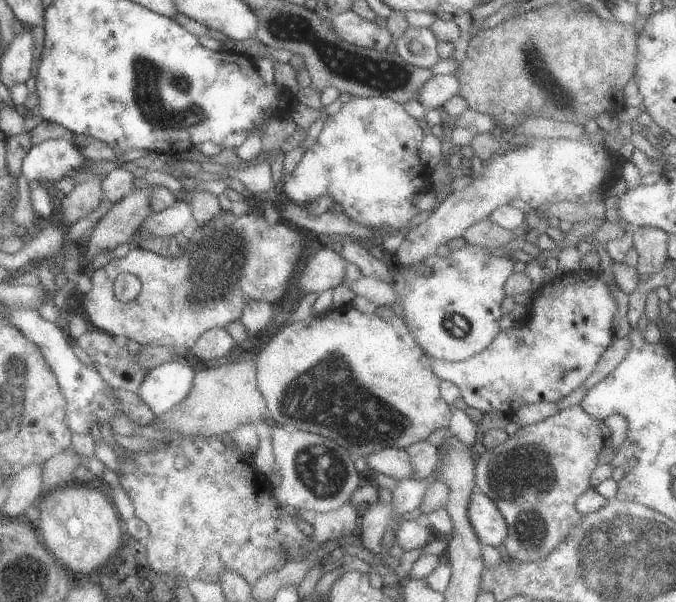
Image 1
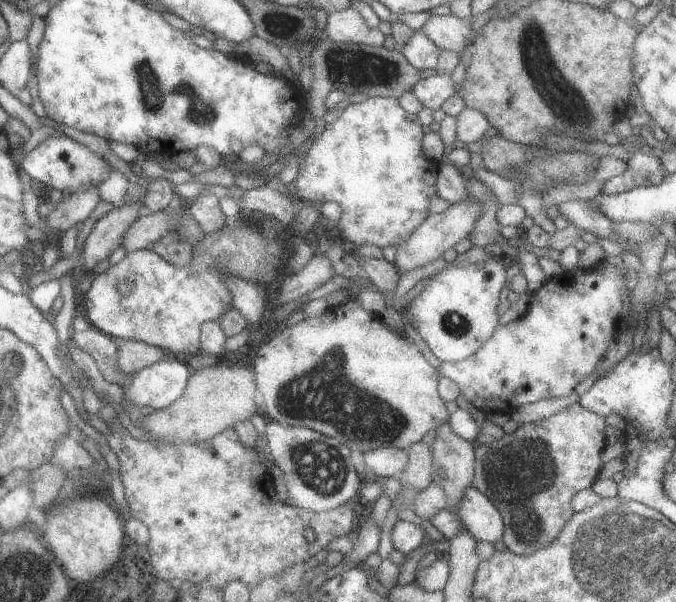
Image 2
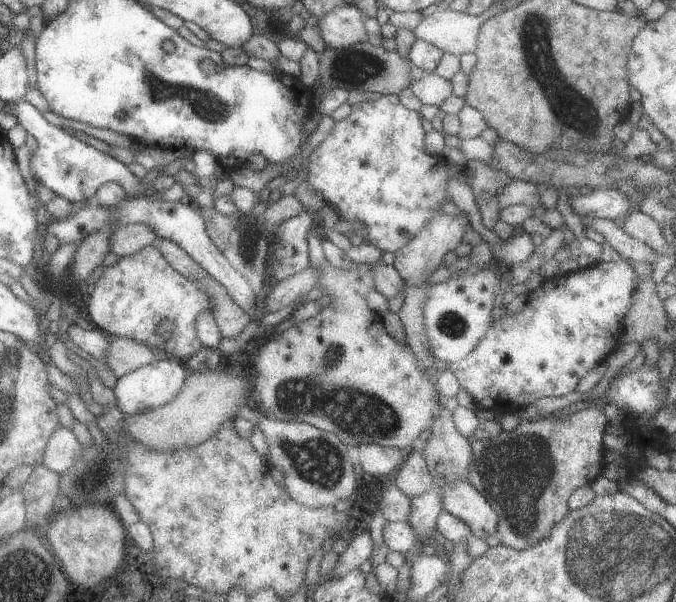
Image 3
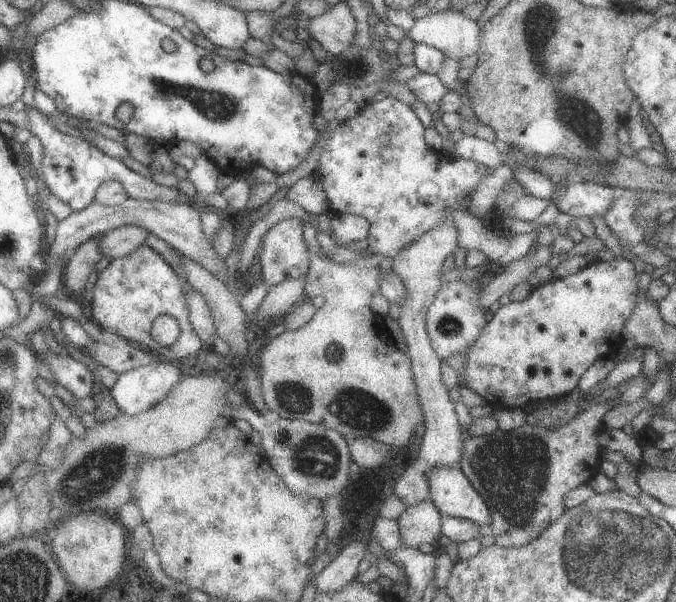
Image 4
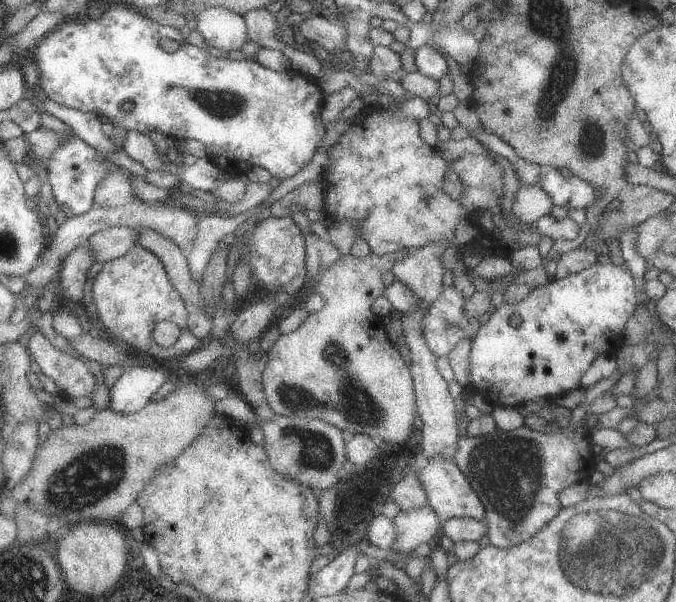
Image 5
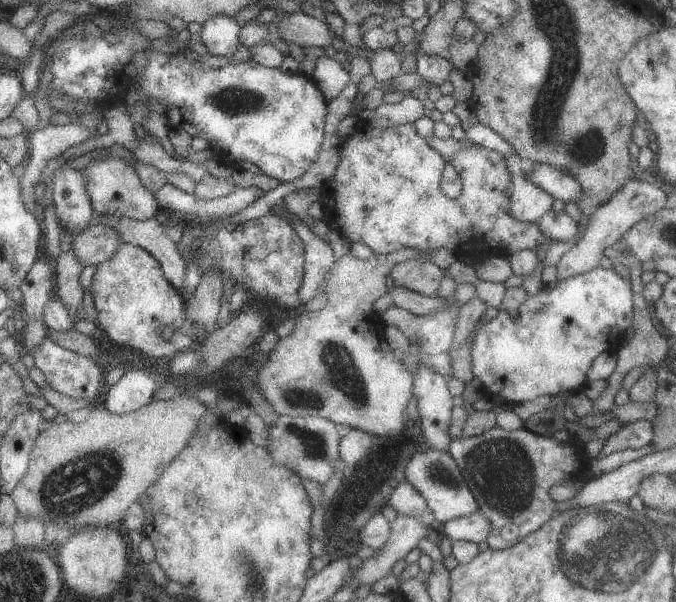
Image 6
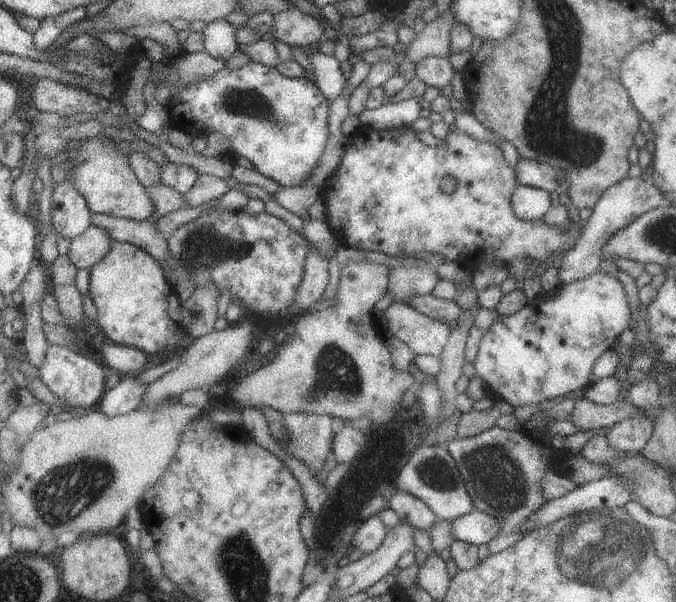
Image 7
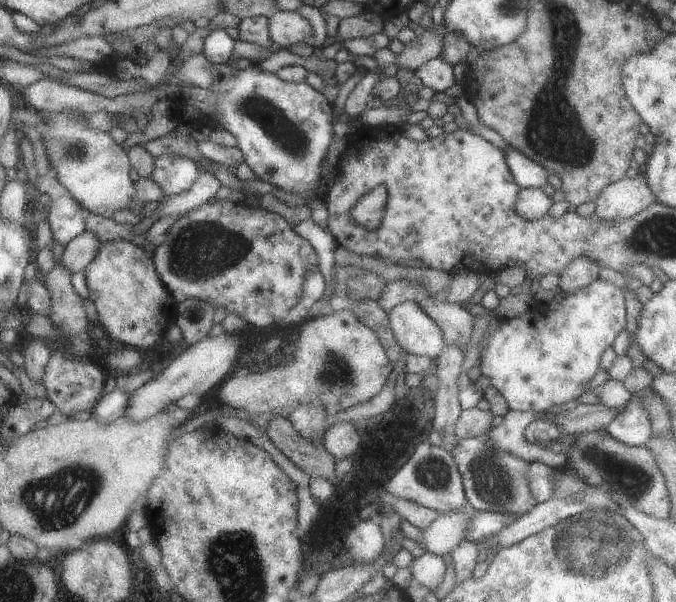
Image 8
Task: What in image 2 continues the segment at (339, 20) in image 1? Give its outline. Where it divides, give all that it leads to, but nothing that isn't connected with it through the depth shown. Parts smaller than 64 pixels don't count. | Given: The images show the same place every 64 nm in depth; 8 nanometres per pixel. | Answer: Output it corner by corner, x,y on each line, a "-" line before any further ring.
347,6
345,10
328,14
323,26
329,40
343,44
383,46
385,34
379,28
369,28
365,20

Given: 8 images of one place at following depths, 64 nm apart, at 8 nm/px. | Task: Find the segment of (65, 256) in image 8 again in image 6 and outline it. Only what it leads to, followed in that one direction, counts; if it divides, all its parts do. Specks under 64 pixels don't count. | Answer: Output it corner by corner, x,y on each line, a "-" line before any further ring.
105,225
85,227
72,240
71,250
82,266
96,266
109,258
121,243
115,231

